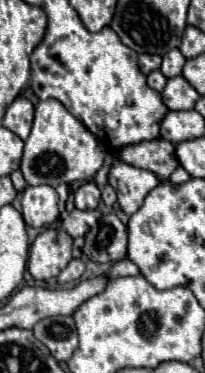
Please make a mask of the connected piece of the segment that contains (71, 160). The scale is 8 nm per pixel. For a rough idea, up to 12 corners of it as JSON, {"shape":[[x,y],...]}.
{"shape":[[39,101],[27,185],[91,179],[105,145],[59,101]]}

